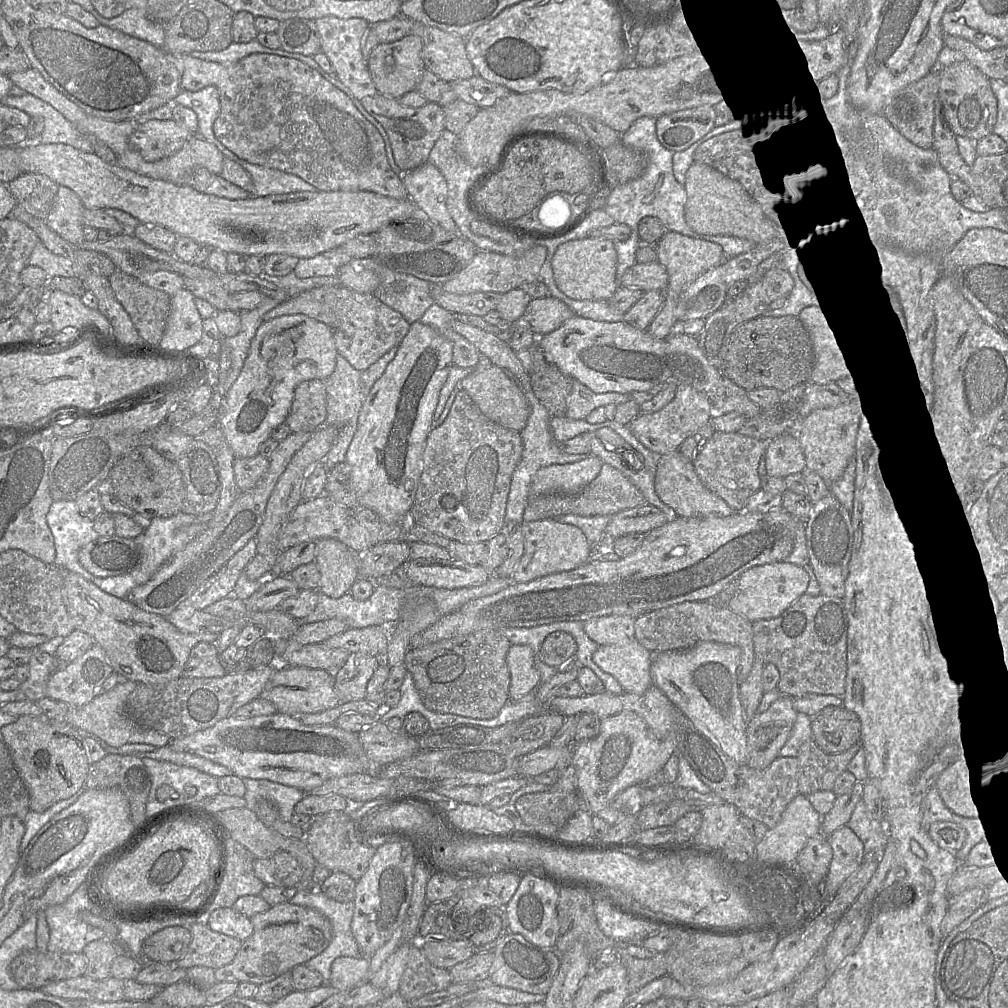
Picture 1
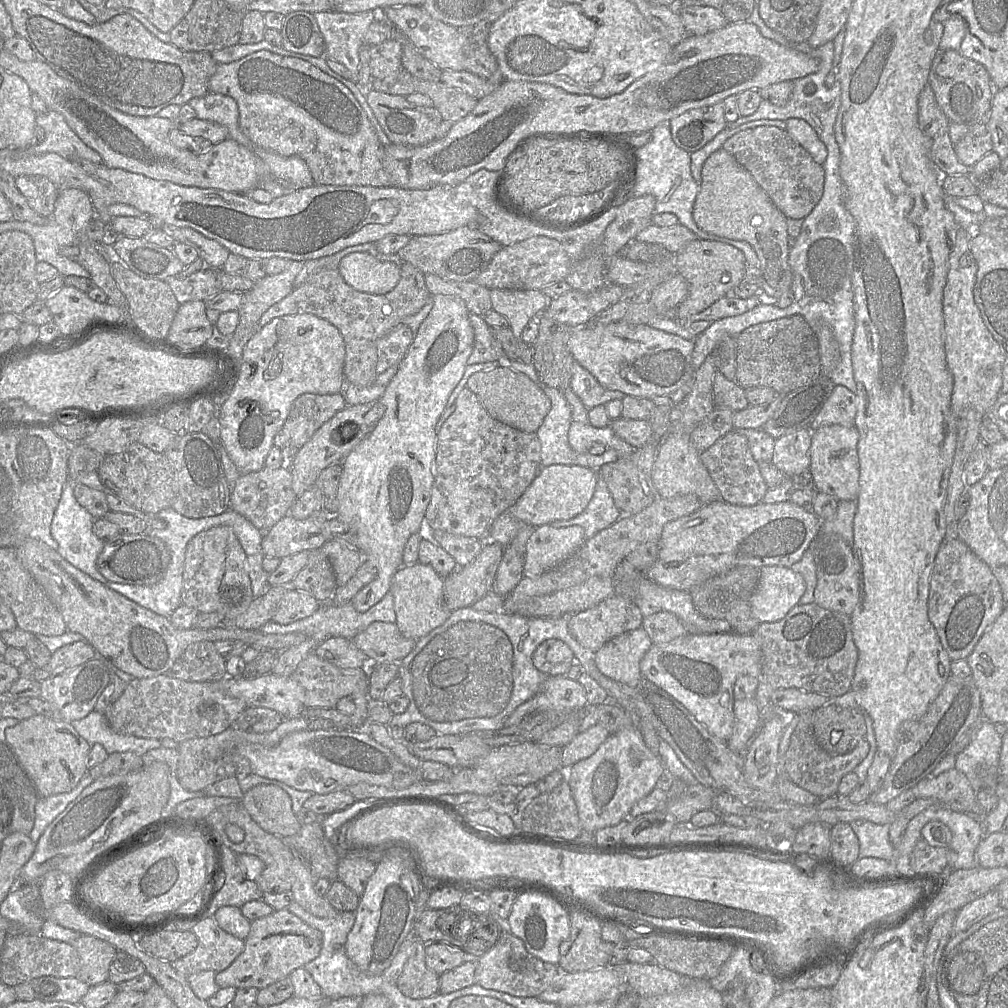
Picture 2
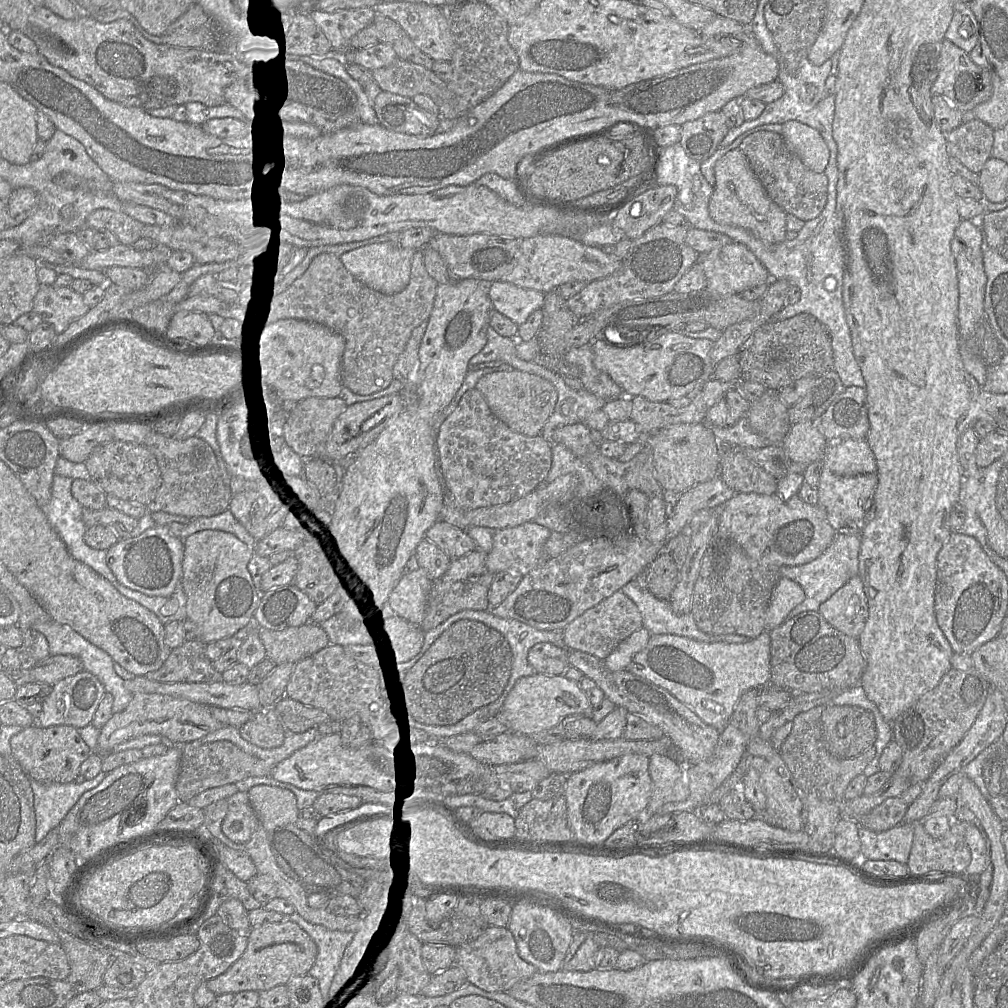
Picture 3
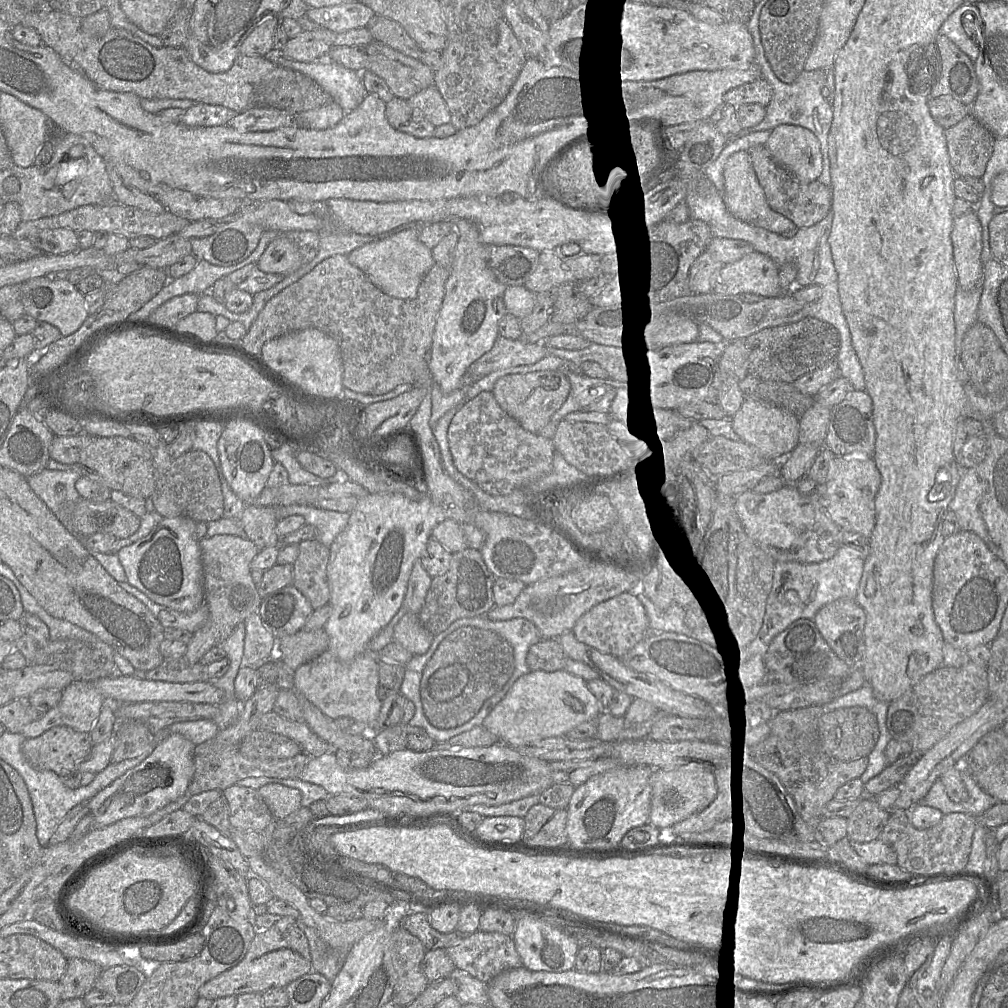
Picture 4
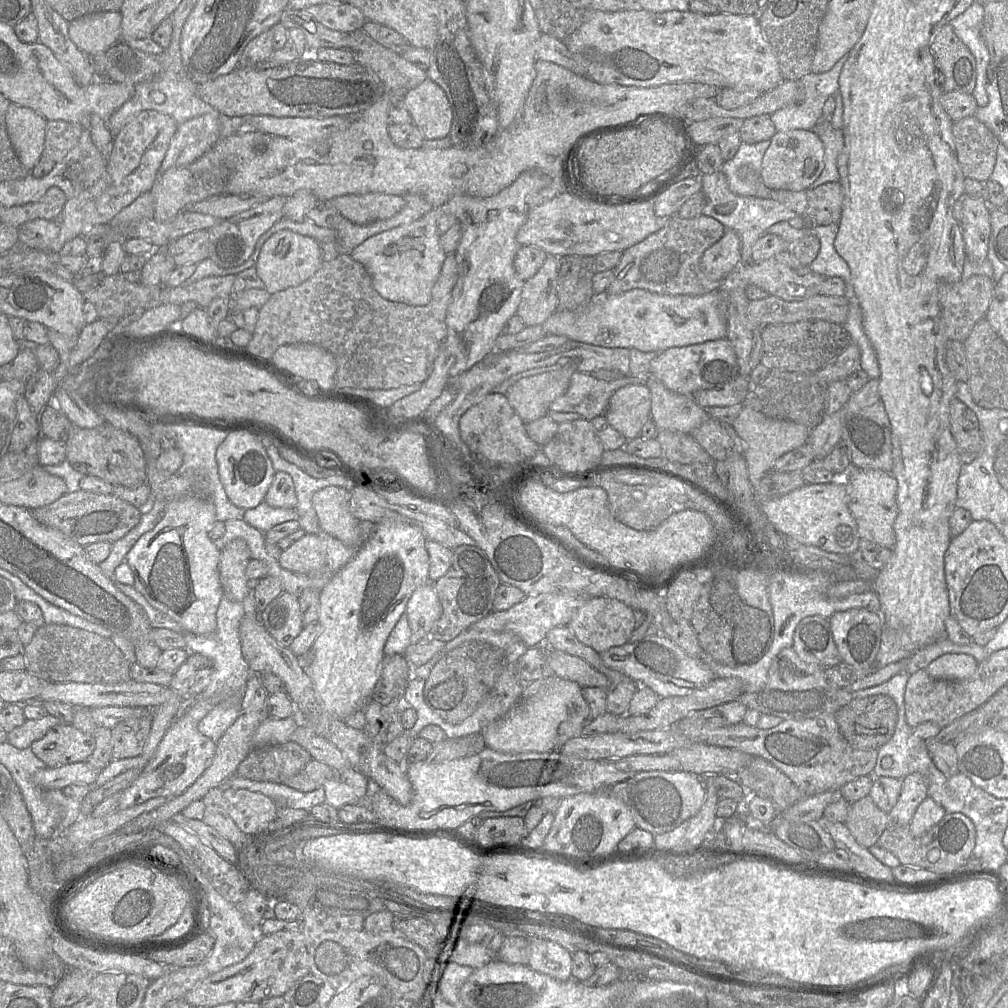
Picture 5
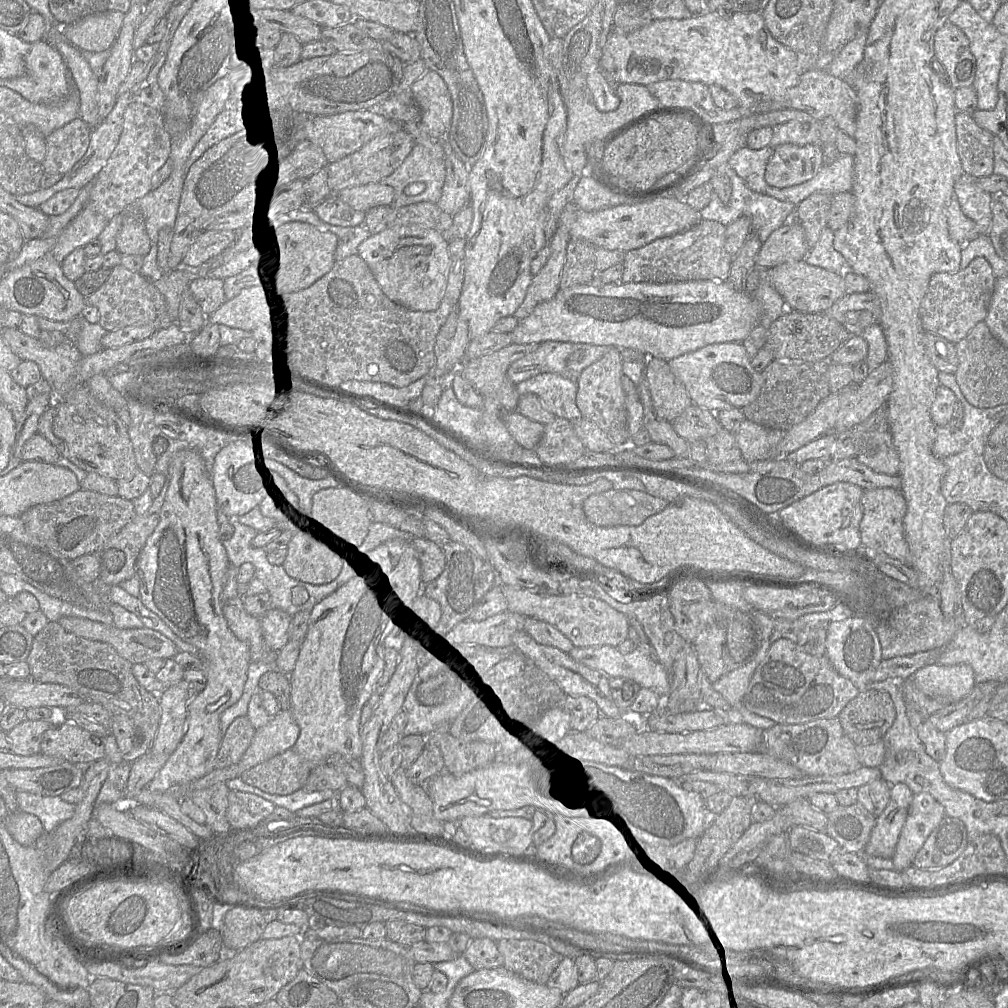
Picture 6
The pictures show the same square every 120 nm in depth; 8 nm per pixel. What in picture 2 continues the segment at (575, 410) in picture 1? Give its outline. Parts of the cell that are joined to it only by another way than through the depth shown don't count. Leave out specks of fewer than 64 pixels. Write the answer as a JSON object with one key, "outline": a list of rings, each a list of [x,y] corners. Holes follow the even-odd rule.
{"outline":[[[575,360],[569,387],[577,395],[586,409],[605,405],[611,400],[622,400],[626,395],[617,390],[604,388],[596,378]]]}

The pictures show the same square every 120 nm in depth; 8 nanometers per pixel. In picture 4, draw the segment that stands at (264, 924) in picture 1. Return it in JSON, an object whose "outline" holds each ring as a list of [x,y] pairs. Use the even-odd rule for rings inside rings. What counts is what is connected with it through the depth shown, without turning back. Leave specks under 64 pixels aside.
{"outline":[[[295,924],[285,930],[271,927],[257,930],[244,958],[234,967],[204,983],[198,996],[215,1000],[245,993],[263,993],[270,988],[284,988],[292,981],[312,971],[308,940]]]}

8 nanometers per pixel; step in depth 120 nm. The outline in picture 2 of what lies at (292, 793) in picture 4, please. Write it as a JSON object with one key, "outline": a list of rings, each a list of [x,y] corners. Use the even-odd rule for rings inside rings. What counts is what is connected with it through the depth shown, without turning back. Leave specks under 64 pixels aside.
{"outline":[[[259,784],[243,793],[242,805],[258,825],[268,833],[278,837],[292,836],[301,829],[301,824],[292,810],[289,794],[275,785]]]}

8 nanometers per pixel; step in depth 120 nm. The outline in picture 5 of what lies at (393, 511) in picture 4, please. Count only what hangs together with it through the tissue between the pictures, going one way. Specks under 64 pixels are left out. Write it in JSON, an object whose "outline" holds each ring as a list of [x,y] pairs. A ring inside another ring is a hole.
{"outline":[[[380,522],[375,524],[375,530],[368,540],[357,550],[352,559],[350,559],[342,568],[340,568],[332,578],[325,584],[320,591],[319,596],[319,617],[318,623],[320,631],[306,656],[302,657],[303,664],[308,676],[312,682],[312,688],[315,693],[315,714],[309,713],[308,719],[304,719],[303,725],[307,725],[317,735],[328,737],[329,722],[333,719],[344,721],[349,715],[360,708],[365,708],[366,703],[371,699],[372,690],[380,676],[382,669],[382,660],[384,657],[383,645],[390,631],[394,627],[398,618],[405,613],[405,607],[408,598],[412,592],[420,585],[430,582],[428,580],[429,559],[424,548],[425,536],[421,528],[413,523],[407,522]]]}

